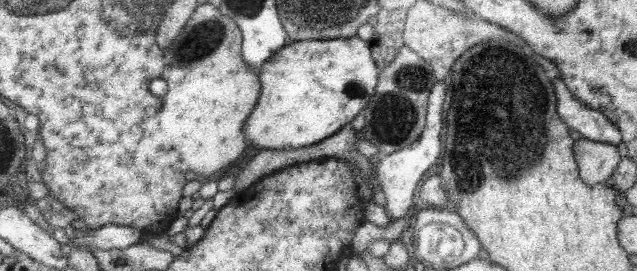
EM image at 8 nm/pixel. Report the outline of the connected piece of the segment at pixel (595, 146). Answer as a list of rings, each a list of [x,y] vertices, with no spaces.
[[[584,138],[574,140],[573,152],[576,153],[580,177],[589,186],[610,178],[620,160],[614,145]]]

